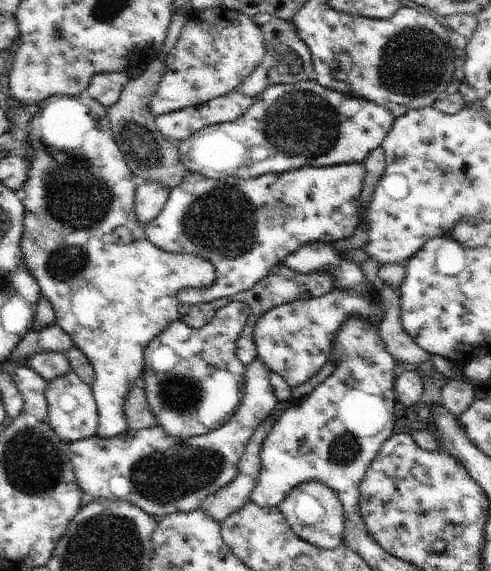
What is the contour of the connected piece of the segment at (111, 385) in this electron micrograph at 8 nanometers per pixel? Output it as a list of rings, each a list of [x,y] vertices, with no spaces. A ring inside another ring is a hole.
[[[81,94],[76,97],[69,95],[55,95],[39,106],[35,118],[27,127],[24,133],[28,136],[30,145],[34,148],[32,156],[25,155],[30,160],[30,171],[28,172],[27,182],[22,186],[22,201],[24,204],[24,231],[22,232],[20,249],[24,257],[24,265],[37,279],[40,286],[40,294],[45,296],[53,305],[56,323],[73,339],[74,346],[77,347],[88,361],[93,365],[95,378],[92,383],[92,393],[96,400],[98,410],[98,427],[96,434],[103,438],[113,438],[120,434],[125,434],[129,430],[128,420],[124,413],[124,402],[127,398],[129,389],[135,382],[142,380],[144,369],[144,350],[147,345],[158,337],[172,322],[180,320],[178,311],[179,302],[177,293],[187,287],[191,289],[206,289],[215,280],[216,274],[211,262],[200,256],[189,255],[188,253],[170,253],[157,248],[146,237],[144,227],[138,221],[135,210],[136,188],[141,183],[137,176],[124,161],[124,154],[117,146],[110,127],[107,107],[103,106],[98,100]]]

